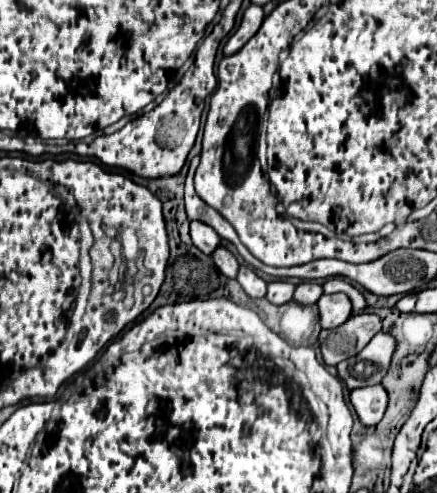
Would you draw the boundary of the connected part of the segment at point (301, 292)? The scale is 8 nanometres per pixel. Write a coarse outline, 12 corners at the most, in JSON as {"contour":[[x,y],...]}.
{"contour":[[303,281],[295,287],[293,301],[313,305],[321,297],[321,285]]}

